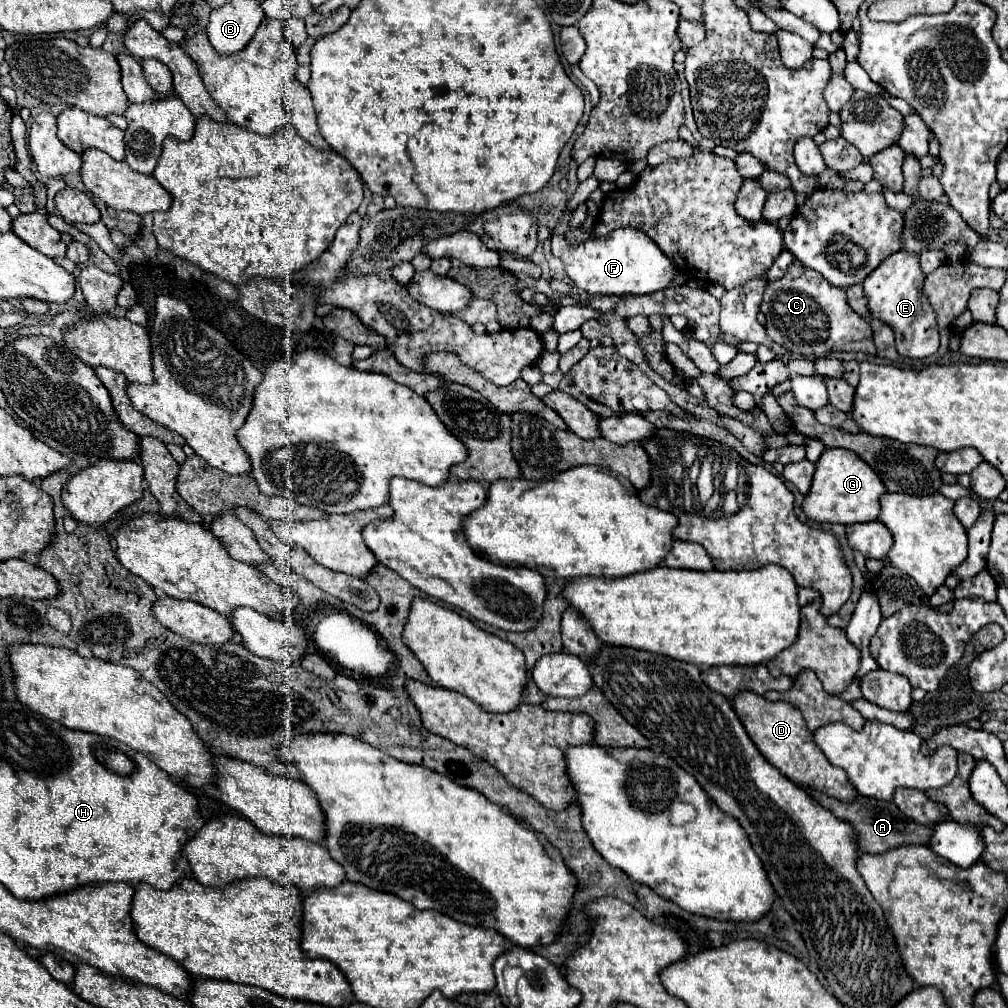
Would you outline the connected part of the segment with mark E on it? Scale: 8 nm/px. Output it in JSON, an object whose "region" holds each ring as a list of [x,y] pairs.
{"region":[[[900,250],[888,256],[888,260],[884,260],[884,264],[880,264],[880,268],[876,268],[876,272],[868,276],[868,280],[864,280],[864,292],[868,298],[870,314],[886,322],[894,330],[896,348],[902,356],[908,358],[926,358],[934,354],[940,346],[936,312],[932,310],[922,288],[924,272],[920,268],[920,258],[918,254],[912,254],[908,250]]]}

